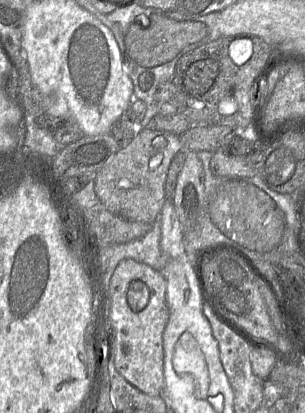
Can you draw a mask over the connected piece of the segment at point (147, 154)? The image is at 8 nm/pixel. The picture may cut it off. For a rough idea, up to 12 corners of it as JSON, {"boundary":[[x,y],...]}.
{"boundary":[[140,129],[94,176],[111,212],[152,224],[180,135]]}

